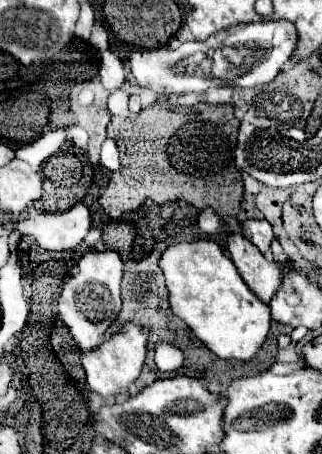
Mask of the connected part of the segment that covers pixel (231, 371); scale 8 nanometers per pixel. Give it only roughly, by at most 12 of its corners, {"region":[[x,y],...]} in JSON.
{"region":[[180,326],[184,364],[166,376],[232,382],[268,372],[278,344],[266,342],[250,362],[220,360]]}

